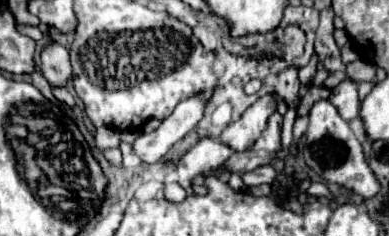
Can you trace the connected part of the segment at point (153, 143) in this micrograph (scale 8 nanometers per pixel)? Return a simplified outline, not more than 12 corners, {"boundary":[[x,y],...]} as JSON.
{"boundary":[[191,95],[133,151],[157,163],[203,119],[207,99]]}

